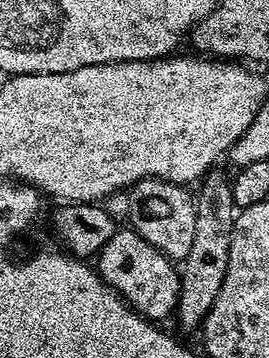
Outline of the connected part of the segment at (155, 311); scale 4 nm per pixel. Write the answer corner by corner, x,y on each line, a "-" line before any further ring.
129,226
119,227
112,238
104,242
96,257
96,271
106,285
119,292
123,300
145,320
162,322
178,305
180,278
175,261
156,250
152,242
144,242
144,238
140,238
140,234

